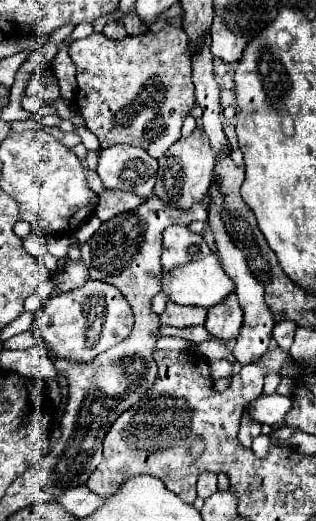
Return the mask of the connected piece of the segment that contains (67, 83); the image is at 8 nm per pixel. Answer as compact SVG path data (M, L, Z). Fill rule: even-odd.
M63 41L59 45L59 51L57 51L55 59L53 59L53 69L55 69L55 77L59 81L59 93L61 93L61 97L67 99L67 101L73 101L77 81L75 81L75 65L73 65L71 57L67 55L69 45L71 43L67 43L67 41Z

